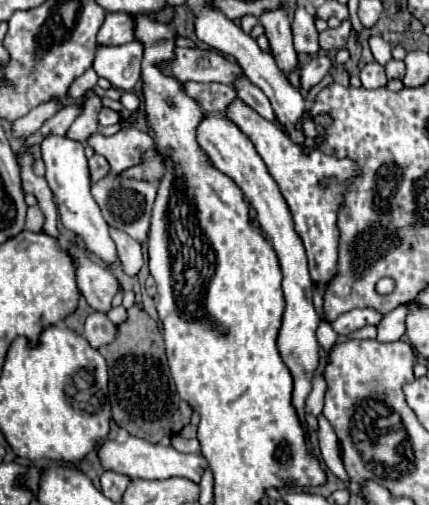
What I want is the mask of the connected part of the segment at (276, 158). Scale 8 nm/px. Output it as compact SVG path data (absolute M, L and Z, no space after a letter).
M239 97L229 103L229 107L225 109L225 117L233 121L241 129L241 133L249 137L249 141L253 141L253 147L265 161L267 171L277 181L293 213L295 231L303 239L303 245L309 257L309 273L313 277L313 283L321 283L325 287L337 269L337 245L339 245L337 209L347 189L345 181L357 175L359 167L351 159L335 159L335 157L321 153L319 149L313 149L309 155L305 155L299 145L291 143L291 139L279 125L259 117Z

